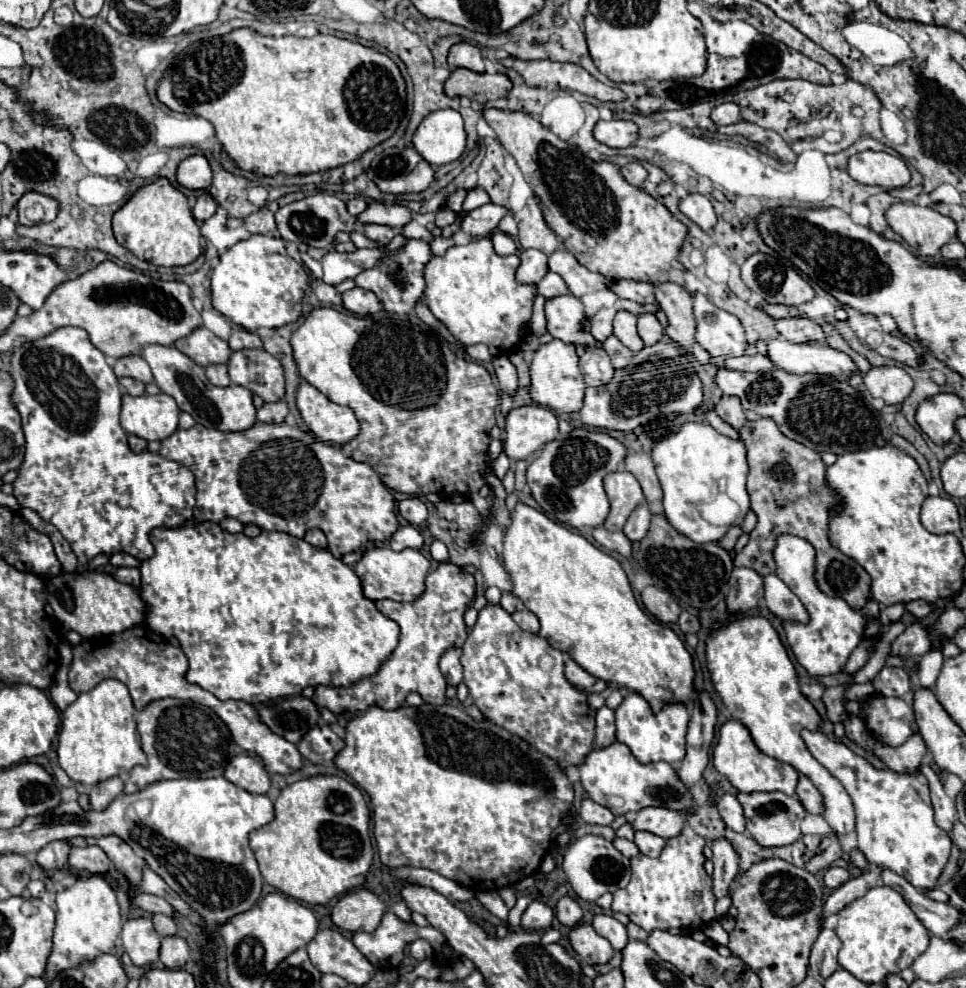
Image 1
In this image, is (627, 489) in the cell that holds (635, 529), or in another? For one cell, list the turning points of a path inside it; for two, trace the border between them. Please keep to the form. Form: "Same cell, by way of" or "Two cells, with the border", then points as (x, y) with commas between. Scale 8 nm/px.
Two cells, with the border (623, 531), (624, 525), (626, 524), (628, 517), (631, 515), (631, 512), (634, 511), (634, 509), (640, 503), (646, 501)

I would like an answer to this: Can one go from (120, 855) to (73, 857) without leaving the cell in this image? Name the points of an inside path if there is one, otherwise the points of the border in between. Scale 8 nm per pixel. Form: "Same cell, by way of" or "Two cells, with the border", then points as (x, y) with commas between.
Two cells, with the border (71, 848), (97, 845), (106, 853), (113, 866)

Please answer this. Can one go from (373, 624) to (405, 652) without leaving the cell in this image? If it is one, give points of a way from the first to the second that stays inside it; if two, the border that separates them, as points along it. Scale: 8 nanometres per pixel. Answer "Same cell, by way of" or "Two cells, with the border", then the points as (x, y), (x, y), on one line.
Two cells, with the border (384, 660), (398, 646), (400, 627), (398, 627), (395, 621), (382, 615), (376, 605)

